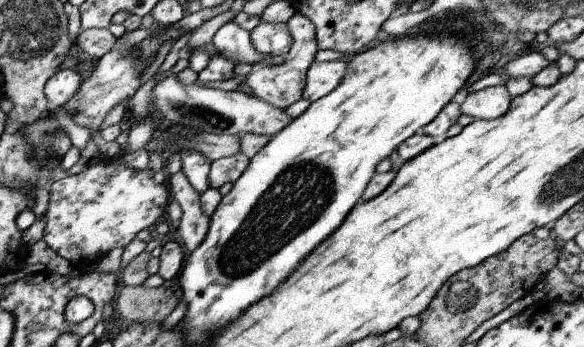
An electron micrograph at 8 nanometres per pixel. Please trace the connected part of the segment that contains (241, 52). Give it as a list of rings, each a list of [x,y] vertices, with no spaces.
[[[233,20],[220,27],[212,41],[227,60],[241,59],[243,64],[251,64],[259,63],[266,57],[253,49],[250,33]]]

